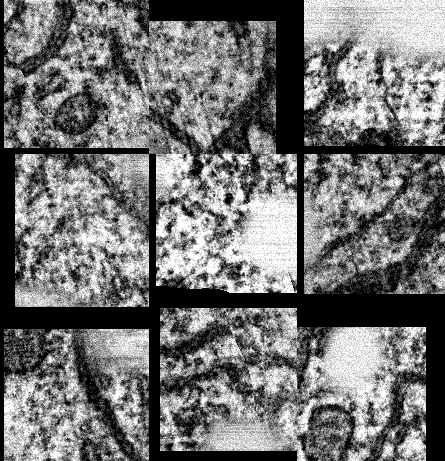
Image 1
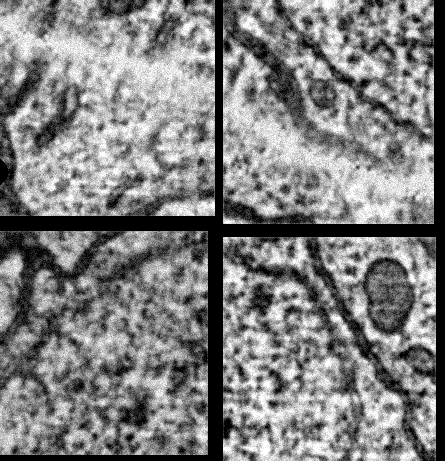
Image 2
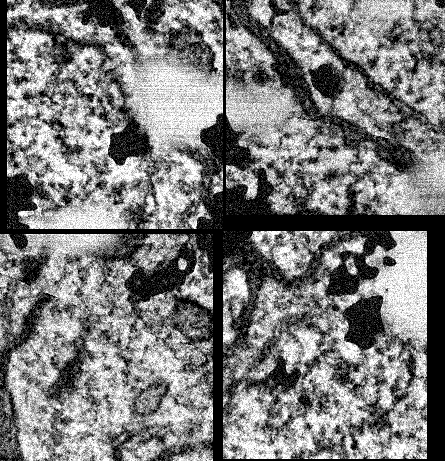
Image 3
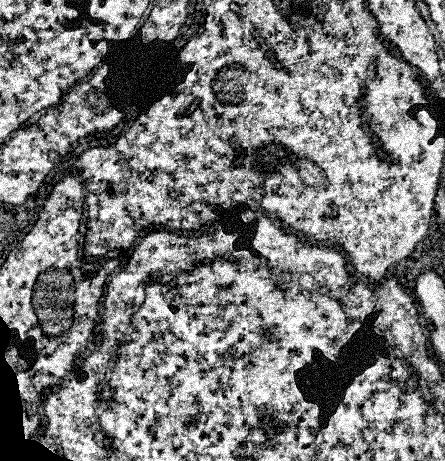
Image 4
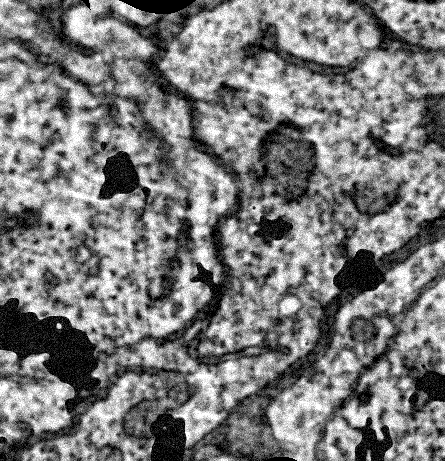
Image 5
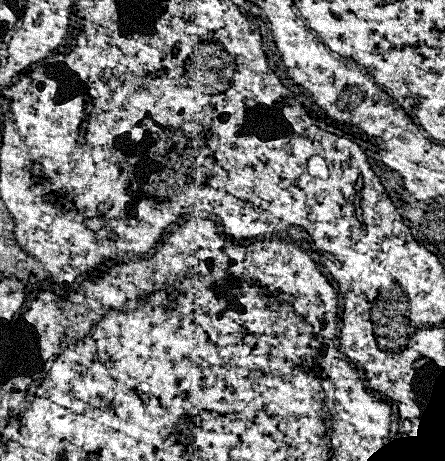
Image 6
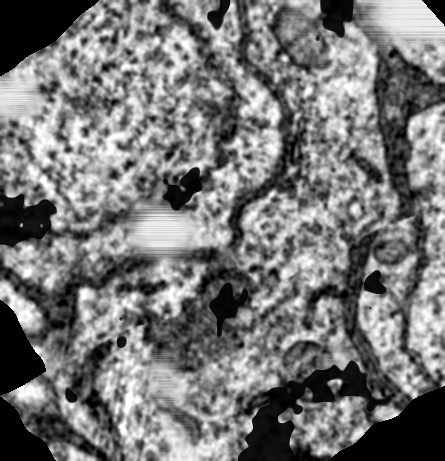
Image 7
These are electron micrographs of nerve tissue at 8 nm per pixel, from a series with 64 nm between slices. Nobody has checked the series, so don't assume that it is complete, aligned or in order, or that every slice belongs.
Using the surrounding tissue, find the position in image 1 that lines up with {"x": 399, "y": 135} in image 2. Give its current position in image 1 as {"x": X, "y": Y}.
{"x": 323, "y": 269}

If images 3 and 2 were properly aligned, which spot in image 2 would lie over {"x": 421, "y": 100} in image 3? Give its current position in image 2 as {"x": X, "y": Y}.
{"x": 413, "y": 110}

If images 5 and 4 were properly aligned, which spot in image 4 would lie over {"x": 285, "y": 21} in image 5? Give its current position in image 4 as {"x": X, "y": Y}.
{"x": 410, "y": 152}

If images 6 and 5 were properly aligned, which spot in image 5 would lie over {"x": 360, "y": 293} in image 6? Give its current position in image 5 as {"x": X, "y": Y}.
{"x": 170, "y": 358}

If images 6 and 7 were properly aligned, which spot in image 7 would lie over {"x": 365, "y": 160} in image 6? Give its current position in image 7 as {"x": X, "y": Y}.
{"x": 392, "y": 182}

